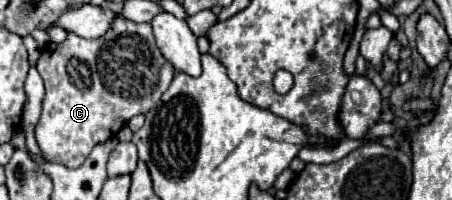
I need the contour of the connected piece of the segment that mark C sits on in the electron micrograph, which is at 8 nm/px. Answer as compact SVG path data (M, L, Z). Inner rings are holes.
M123 16L115 18L111 30L97 40L67 36L61 44L47 44L37 62L37 70L47 90L43 100L43 114L35 128L37 144L43 160L63 164L67 168L79 168L87 160L93 146L113 138L133 116L147 114L175 76L173 66L163 58L155 44L151 24L137 24L125 20Z

